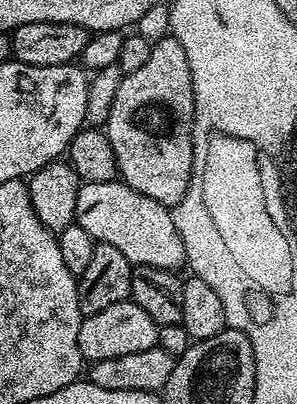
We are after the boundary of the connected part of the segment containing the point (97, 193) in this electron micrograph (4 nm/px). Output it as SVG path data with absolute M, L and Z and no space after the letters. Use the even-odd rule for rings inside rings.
M118 179L107 183L84 183L77 191L75 203L75 224L83 227L87 235L91 235L98 243L111 243L111 247L123 251L133 266L146 265L160 269L180 270L180 265L186 264L183 239L175 227L175 219L170 206L155 203L155 199L147 199L147 195L139 195L124 181Z

